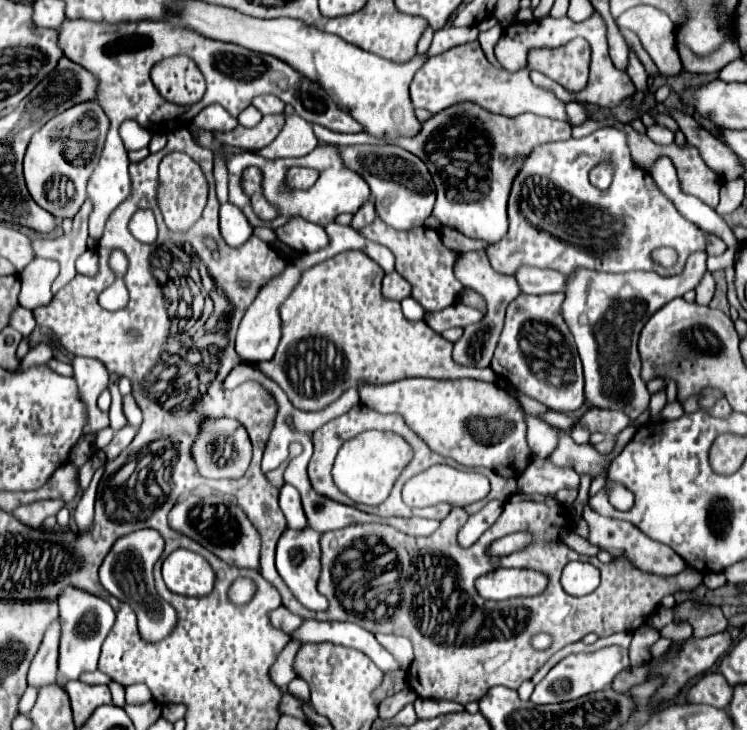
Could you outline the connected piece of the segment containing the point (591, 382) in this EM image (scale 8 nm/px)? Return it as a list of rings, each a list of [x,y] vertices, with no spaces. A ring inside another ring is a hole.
[[[693,252],[683,274],[663,278],[657,272],[625,272],[605,274],[587,268],[575,268],[565,282],[565,300],[561,304],[585,370],[585,398],[589,404],[605,410],[621,410],[631,420],[647,410],[651,394],[639,376],[641,360],[637,352],[639,332],[643,324],[669,300],[693,290],[705,274],[707,252]]]

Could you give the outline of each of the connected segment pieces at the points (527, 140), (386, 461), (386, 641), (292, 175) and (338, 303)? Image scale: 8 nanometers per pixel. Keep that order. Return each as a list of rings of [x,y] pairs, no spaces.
[[[455,104],[423,122],[419,136],[399,138],[395,142],[385,140],[385,144],[397,144],[427,164],[437,190],[433,216],[441,226],[495,244],[507,234],[507,196],[511,180],[527,152],[537,144],[567,138],[571,138],[571,126],[563,120],[541,118],[535,114],[507,118],[483,112],[477,104]]]
[[[367,430],[353,440],[347,440],[339,450],[335,464],[333,464],[333,482],[335,486],[347,494],[357,504],[377,506],[385,502],[389,496],[395,480],[401,476],[403,468],[411,462],[413,448],[405,442],[403,436],[395,432],[381,432],[381,430]]]
[[[377,634],[377,642],[395,656],[395,660],[399,662],[399,666],[403,670],[407,670],[413,662],[413,646],[407,638],[403,636],[395,636],[395,634]]]
[[[293,166],[289,168],[287,176],[285,176],[285,182],[291,190],[309,190],[315,180],[317,180],[317,172],[313,168],[299,168],[299,166]]]
[[[347,250],[317,264],[315,268],[309,268],[309,272],[303,274],[301,282],[297,284],[289,300],[281,306],[283,336],[279,348],[273,360],[259,362],[259,370],[265,372],[287,392],[295,408],[323,410],[349,388],[359,388],[361,384],[391,384],[409,376],[411,378],[425,376],[425,378],[439,378],[439,380],[445,378],[447,380],[479,378],[489,382],[497,380],[491,368],[475,370],[475,368],[457,366],[451,358],[453,344],[445,340],[441,334],[435,334],[425,322],[407,320],[401,312],[399,302],[389,302],[381,296],[381,280],[383,280],[383,270],[379,264],[375,264],[361,250]]]

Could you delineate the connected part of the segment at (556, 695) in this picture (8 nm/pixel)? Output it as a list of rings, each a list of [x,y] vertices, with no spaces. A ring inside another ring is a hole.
[[[619,646],[603,648],[603,650],[597,650],[593,654],[567,656],[565,660],[555,664],[549,670],[549,674],[535,686],[535,690],[531,694],[531,702],[535,702],[535,704],[553,704],[553,702],[577,700],[577,698],[581,698],[585,694],[605,690],[611,684],[613,676],[619,674],[621,670],[627,670],[627,668],[629,668],[628,650],[623,650]]]

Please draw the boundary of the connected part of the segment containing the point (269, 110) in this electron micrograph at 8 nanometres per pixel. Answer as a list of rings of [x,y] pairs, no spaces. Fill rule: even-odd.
[[[257,96],[253,100],[253,106],[261,114],[283,114],[283,110],[285,110],[285,104],[277,96]]]

